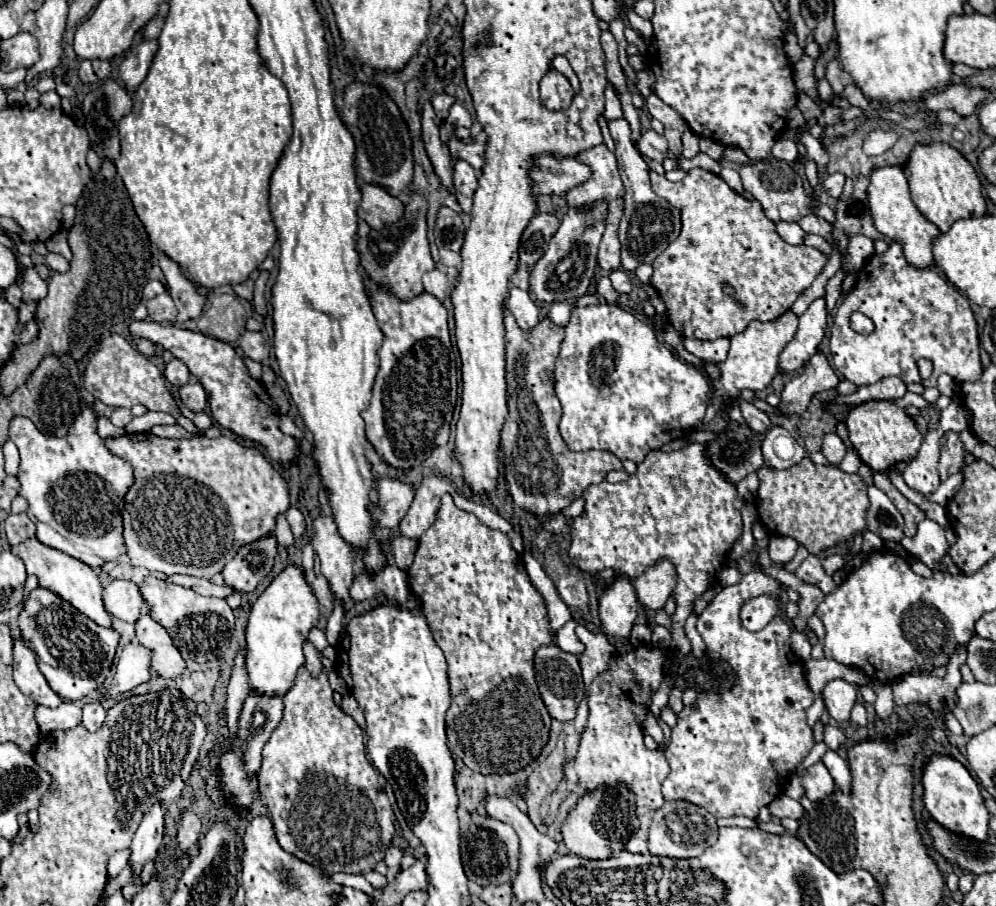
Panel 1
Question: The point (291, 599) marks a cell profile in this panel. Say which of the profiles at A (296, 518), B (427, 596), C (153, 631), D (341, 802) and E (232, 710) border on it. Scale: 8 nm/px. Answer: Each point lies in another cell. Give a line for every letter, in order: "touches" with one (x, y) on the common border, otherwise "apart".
A: apart
B: apart
C: apart
D: touches (293, 681)
E: touches (246, 669)

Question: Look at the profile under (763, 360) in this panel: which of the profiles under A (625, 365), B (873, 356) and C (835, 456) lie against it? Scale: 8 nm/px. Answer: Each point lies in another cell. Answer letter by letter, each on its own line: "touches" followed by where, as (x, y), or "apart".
A: touches (708, 403)
B: apart
C: apart

